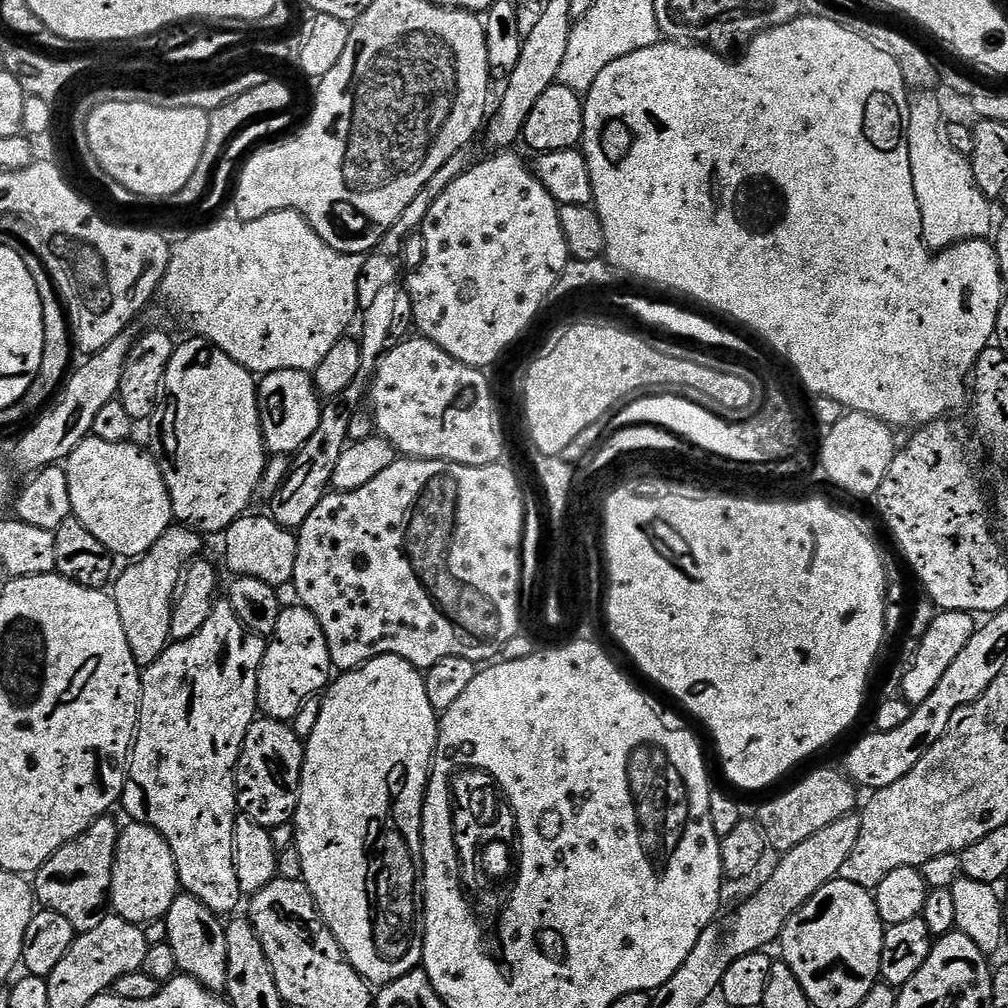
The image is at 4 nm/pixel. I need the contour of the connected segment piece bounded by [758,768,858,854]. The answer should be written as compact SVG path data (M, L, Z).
M820 768L809 774L805 780L797 782L793 788L785 790L781 796L768 800L760 808L758 823L764 832L769 849L776 854L794 850L798 842L806 842L810 834L818 834L822 826L830 826L830 822L838 822L838 818L849 815L856 804L857 785L848 779L843 771L835 772L832 768Z

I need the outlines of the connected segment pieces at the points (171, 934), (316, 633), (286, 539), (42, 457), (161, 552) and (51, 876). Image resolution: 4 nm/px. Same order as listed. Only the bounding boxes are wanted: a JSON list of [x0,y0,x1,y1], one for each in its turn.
[[164,894,228,993],[256,606,334,722],[223,515,298,589],[11,331,134,474],[110,528,201,670],[34,815,122,933]]

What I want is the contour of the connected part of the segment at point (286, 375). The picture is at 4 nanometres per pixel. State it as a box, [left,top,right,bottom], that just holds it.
[256,370,322,457]

